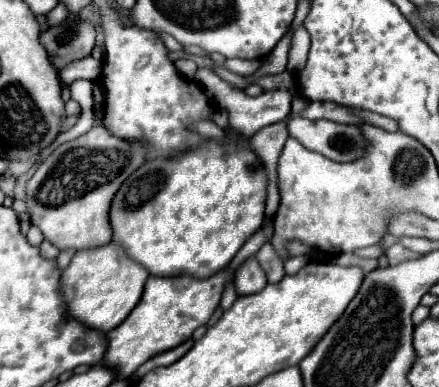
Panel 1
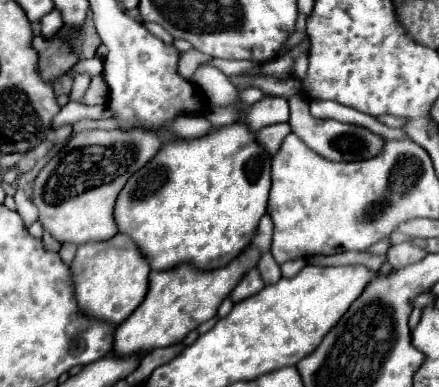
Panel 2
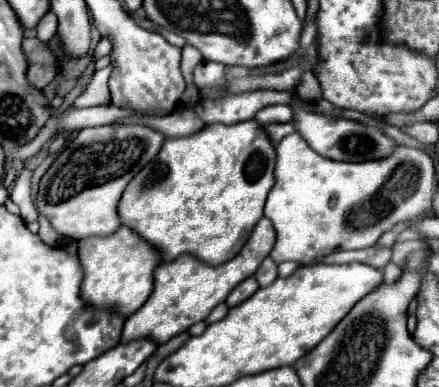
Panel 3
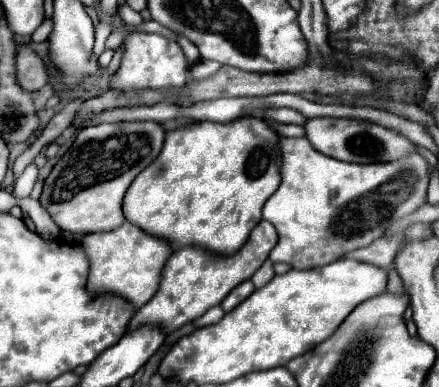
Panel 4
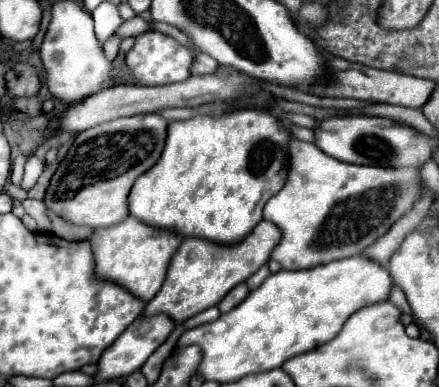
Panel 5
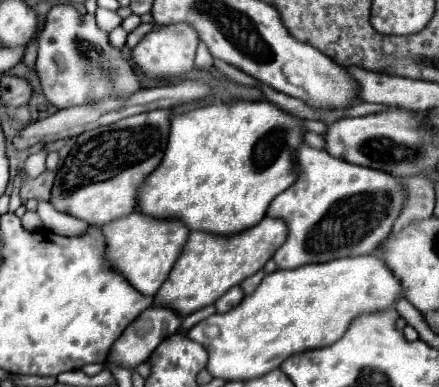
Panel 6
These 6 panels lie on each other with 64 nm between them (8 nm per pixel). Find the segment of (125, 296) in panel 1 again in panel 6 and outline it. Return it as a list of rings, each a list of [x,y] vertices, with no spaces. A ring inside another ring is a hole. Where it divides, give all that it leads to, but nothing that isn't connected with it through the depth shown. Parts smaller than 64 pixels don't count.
[[[132,212],[130,216],[112,220],[106,226],[102,226],[102,232],[106,236],[106,244],[108,244],[106,258],[110,260],[110,264],[116,270],[120,270],[124,278],[132,282],[138,292],[150,294],[150,296],[154,296],[164,284],[164,280],[168,278],[190,234],[186,224],[180,222],[178,218],[172,218],[172,220],[152,218],[142,212]]]

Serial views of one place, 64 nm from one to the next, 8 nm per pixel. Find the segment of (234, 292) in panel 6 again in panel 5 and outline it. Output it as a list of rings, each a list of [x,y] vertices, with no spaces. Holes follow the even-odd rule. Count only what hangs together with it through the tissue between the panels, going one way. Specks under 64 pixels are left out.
[[[238,284],[234,286],[220,302],[218,302],[218,310],[220,312],[230,312],[234,306],[238,306],[244,298],[248,296],[248,286],[246,284]]]

